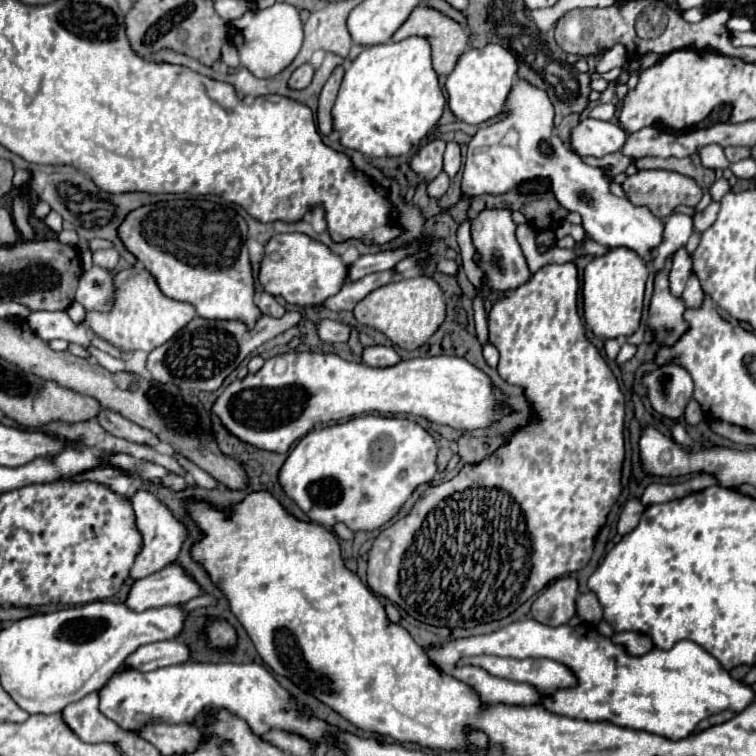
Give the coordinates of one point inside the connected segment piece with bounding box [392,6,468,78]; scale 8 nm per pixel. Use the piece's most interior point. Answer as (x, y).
(448, 40)

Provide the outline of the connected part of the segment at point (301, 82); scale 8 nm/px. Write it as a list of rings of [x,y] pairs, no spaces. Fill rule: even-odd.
[[[304,64],[304,66],[300,66],[298,70],[294,70],[294,74],[292,74],[290,80],[288,80],[288,86],[290,86],[292,90],[304,90],[304,88],[312,82],[312,76],[314,76],[312,66],[310,66],[310,64]]]

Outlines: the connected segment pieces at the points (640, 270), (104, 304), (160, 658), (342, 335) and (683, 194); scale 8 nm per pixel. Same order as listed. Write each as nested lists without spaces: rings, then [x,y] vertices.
[[[614,248],[604,256],[594,258],[582,276],[582,296],[584,296],[584,320],[594,336],[598,338],[618,338],[630,336],[640,326],[644,284],[648,278],[648,268],[642,258],[630,248]]]
[[[92,266],[82,274],[76,290],[76,302],[80,302],[88,312],[90,310],[108,312],[114,306],[114,296],[116,296],[114,276],[108,268]]]
[[[164,640],[140,646],[134,654],[130,654],[124,662],[124,668],[134,668],[140,672],[156,670],[162,666],[182,664],[190,660],[190,648],[178,640]]]
[[[322,320],[320,326],[318,326],[320,338],[322,338],[324,342],[330,342],[330,344],[336,344],[336,342],[348,342],[350,332],[352,332],[350,326],[340,324],[340,322],[334,322],[334,320]]]
[[[640,170],[638,174],[628,176],[622,186],[634,206],[646,206],[658,218],[670,216],[676,206],[696,208],[696,204],[704,196],[704,190],[694,180],[690,180],[688,176],[682,176],[678,172],[670,172],[670,170]]]

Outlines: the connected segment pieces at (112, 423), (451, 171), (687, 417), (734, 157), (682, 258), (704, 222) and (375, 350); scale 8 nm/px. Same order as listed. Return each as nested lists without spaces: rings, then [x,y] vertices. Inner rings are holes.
[[[104,408],[100,412],[100,416],[98,416],[98,422],[106,432],[110,432],[110,434],[114,434],[118,438],[124,438],[128,442],[146,444],[146,446],[156,446],[158,444],[158,436],[154,436],[150,430],[126,420],[124,416],[120,416],[120,414],[112,412],[112,410]]]
[[[448,142],[444,152],[444,172],[450,178],[454,178],[458,170],[460,170],[460,146],[456,142]]]
[[[690,402],[690,404],[686,406],[686,412],[684,412],[684,422],[690,424],[690,426],[694,426],[694,424],[698,424],[700,420],[704,420],[704,414],[702,414],[700,406],[698,406],[696,402]]]
[[[730,146],[730,148],[726,148],[724,150],[726,152],[726,158],[730,160],[730,162],[738,162],[738,160],[744,160],[744,158],[748,158],[750,156],[750,148],[734,148],[734,146]]]
[[[684,248],[674,252],[674,264],[672,264],[672,270],[670,270],[670,290],[672,290],[674,296],[682,294],[684,284],[690,276],[690,270],[692,270],[692,256],[686,254]]]
[[[712,202],[706,210],[696,212],[696,214],[694,214],[694,230],[696,230],[696,232],[708,230],[708,228],[714,224],[714,220],[716,220],[718,210],[720,210],[720,202]]]
[[[368,346],[364,348],[364,354],[362,354],[362,362],[374,368],[388,368],[398,364],[400,360],[402,358],[390,346]]]

